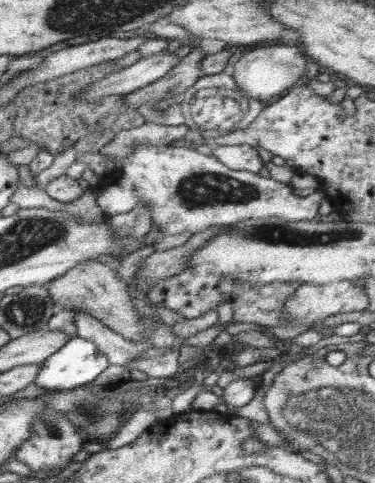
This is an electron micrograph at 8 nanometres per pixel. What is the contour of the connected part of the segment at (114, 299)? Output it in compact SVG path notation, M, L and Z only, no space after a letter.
M84 259L81 263L69 268L65 275L60 275L45 287L55 302L57 310L85 312L107 328L119 333L127 341L149 342L143 339L143 325L137 319L127 282L117 276L115 266L98 260Z

